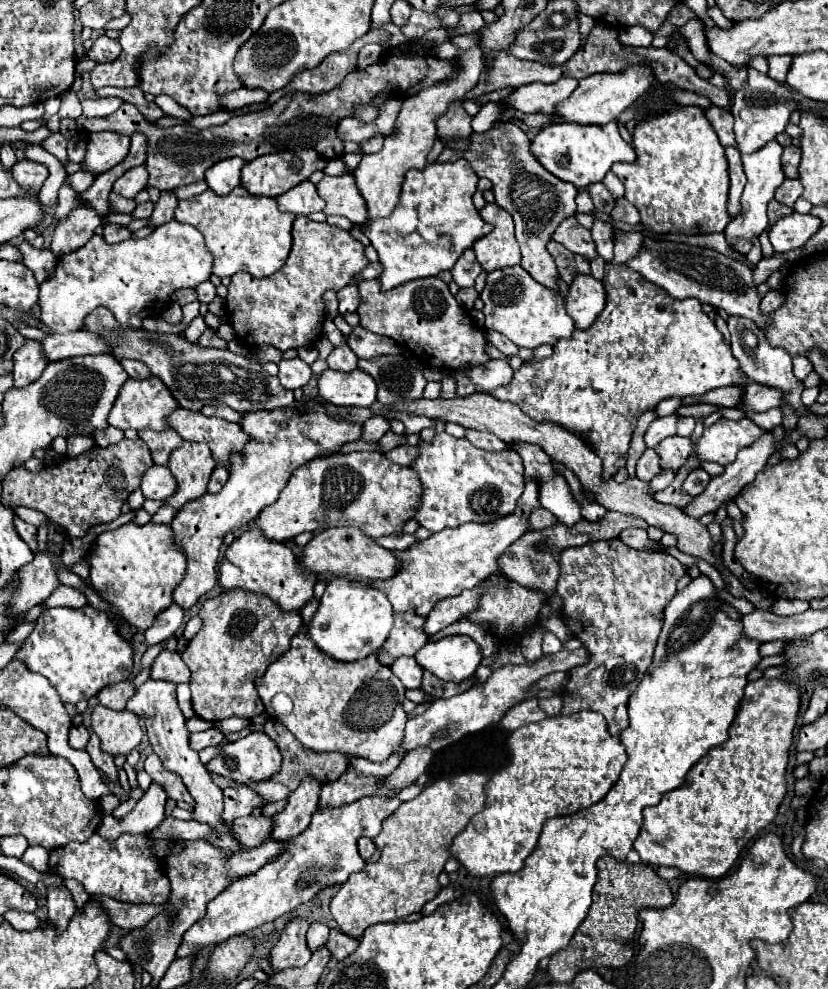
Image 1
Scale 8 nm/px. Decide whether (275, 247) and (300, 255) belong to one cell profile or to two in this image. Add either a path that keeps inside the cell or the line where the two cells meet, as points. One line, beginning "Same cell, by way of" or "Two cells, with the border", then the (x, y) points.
Two cells, with the border (244, 272), (257, 278), (264, 278), (273, 275), (284, 266), (292, 248), (292, 225), (295, 221), (295, 216)

